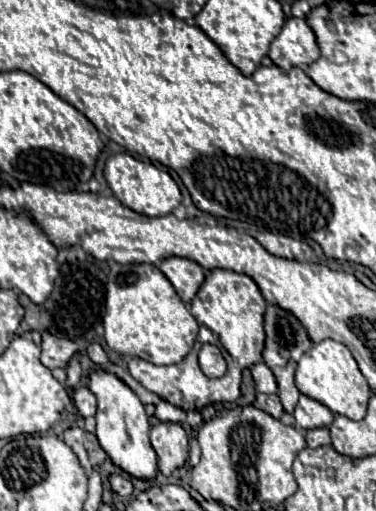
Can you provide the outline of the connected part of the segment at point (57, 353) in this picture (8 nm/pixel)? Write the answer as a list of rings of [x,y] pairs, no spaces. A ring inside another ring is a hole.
[[[54,335],[42,337],[42,357],[40,357],[40,361],[48,369],[56,369],[56,367],[64,369],[70,363],[70,359],[78,353],[80,353],[80,347],[70,339],[60,339],[60,337],[54,337]]]

